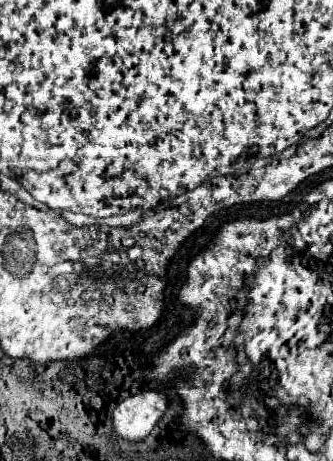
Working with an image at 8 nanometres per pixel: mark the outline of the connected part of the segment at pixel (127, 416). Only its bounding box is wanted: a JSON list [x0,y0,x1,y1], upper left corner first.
[114,391,168,443]

